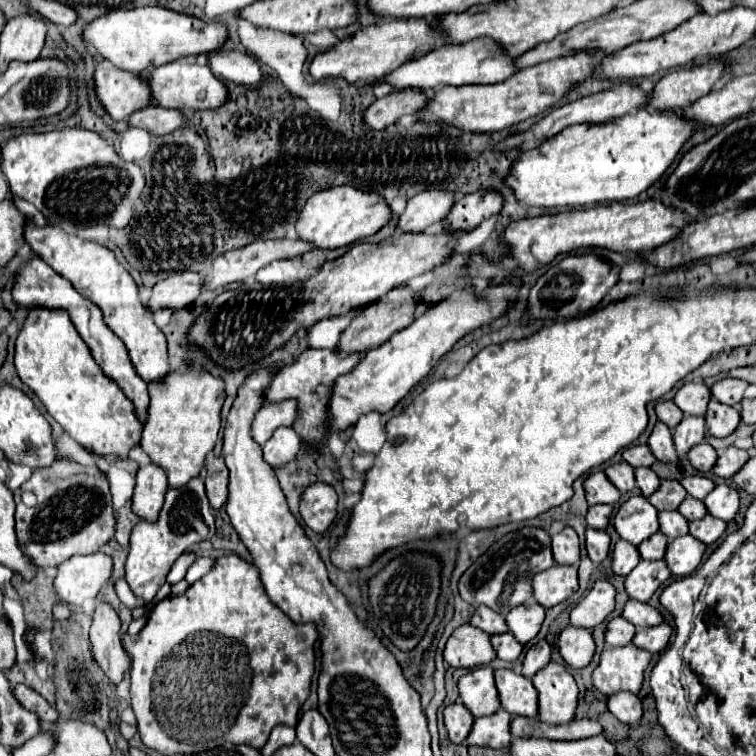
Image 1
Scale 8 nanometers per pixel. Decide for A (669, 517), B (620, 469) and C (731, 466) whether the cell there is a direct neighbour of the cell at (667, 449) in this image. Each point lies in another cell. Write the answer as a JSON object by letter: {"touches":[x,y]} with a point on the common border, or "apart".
{"A":"apart","B":"apart","C":"apart"}

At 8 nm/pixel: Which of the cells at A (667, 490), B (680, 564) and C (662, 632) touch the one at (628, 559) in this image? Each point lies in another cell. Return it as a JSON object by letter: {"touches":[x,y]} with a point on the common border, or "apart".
{"A":"apart","B":"apart","C":"apart"}

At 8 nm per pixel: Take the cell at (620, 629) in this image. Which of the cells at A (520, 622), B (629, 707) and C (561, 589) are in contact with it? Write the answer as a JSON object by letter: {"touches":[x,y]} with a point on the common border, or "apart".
{"A":"apart","B":"apart","C":"apart"}

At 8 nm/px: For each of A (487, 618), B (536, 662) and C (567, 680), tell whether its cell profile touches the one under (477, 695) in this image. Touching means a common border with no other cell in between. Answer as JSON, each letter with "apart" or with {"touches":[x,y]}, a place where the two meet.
{"A":"apart","B":"apart","C":"apart"}

